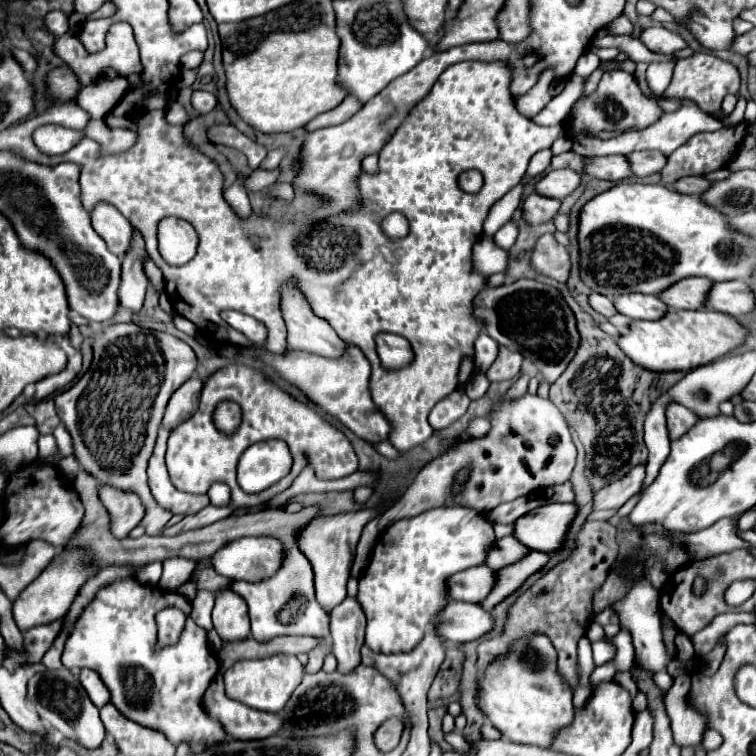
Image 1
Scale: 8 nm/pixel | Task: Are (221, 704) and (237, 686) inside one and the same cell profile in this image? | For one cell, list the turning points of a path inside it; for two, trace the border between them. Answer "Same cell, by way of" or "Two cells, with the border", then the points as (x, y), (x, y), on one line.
Two cells, with the border (221, 672), (226, 694), (230, 698), (243, 702), (254, 710), (281, 713)

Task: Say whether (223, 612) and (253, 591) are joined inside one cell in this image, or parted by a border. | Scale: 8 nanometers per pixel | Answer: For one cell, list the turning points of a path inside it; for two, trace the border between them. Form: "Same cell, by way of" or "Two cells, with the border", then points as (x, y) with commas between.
Two cells, with the border (229, 587), (234, 592), (237, 592), (247, 602), (249, 608), (249, 619), (251, 622), (251, 635)

